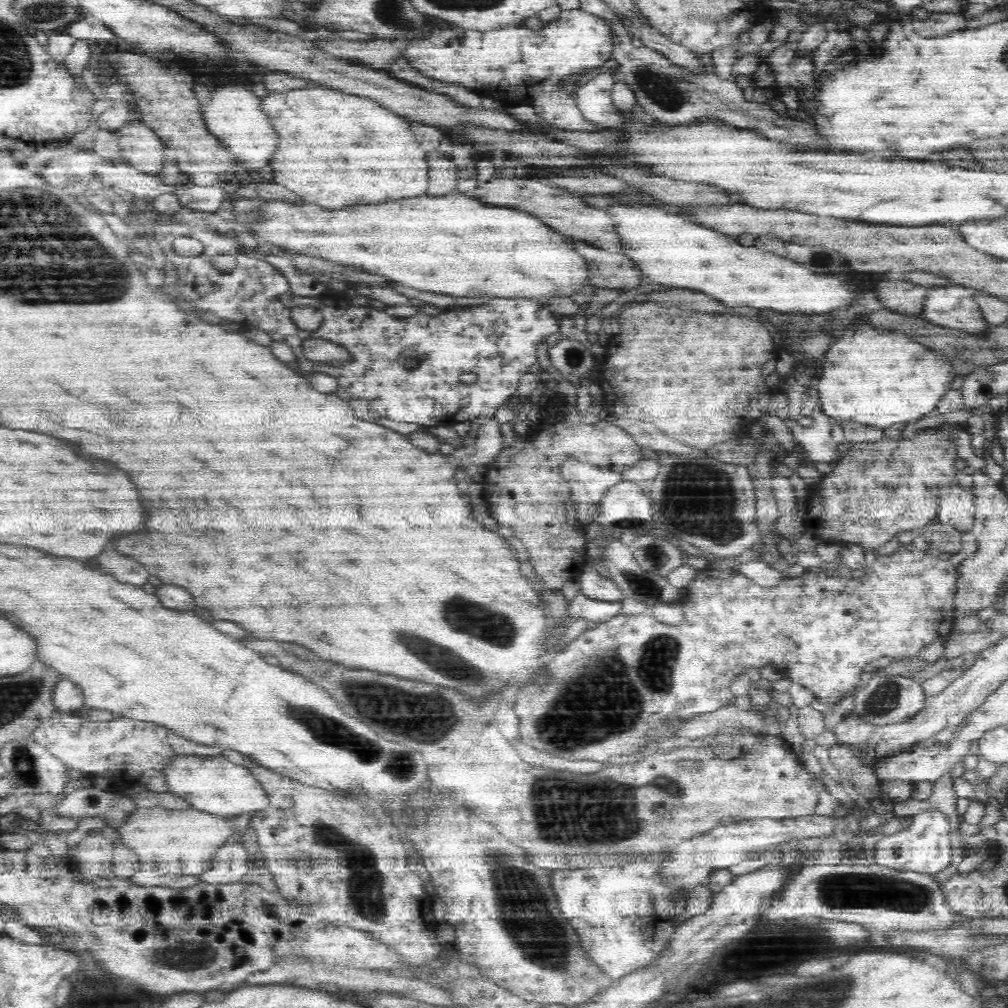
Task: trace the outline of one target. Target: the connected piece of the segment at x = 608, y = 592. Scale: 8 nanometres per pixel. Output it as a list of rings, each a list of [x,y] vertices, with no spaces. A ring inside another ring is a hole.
[[[592,558],[584,563],[581,570],[575,582],[578,583],[582,596],[600,601],[622,600],[622,591],[610,579],[596,572]]]

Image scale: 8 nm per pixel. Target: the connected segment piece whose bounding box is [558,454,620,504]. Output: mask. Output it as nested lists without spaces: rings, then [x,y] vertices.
[[[570,454],[560,461],[558,470],[560,470],[560,476],[570,486],[573,501],[586,502],[586,504],[594,504],[596,500],[600,500],[602,492],[610,484],[620,481],[620,476],[616,472],[602,470]]]

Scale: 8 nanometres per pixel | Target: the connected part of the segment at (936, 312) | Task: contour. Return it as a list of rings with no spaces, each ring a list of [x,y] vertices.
[[[930,286],[922,300],[924,318],[934,324],[979,333],[986,328],[978,305],[962,286]]]

